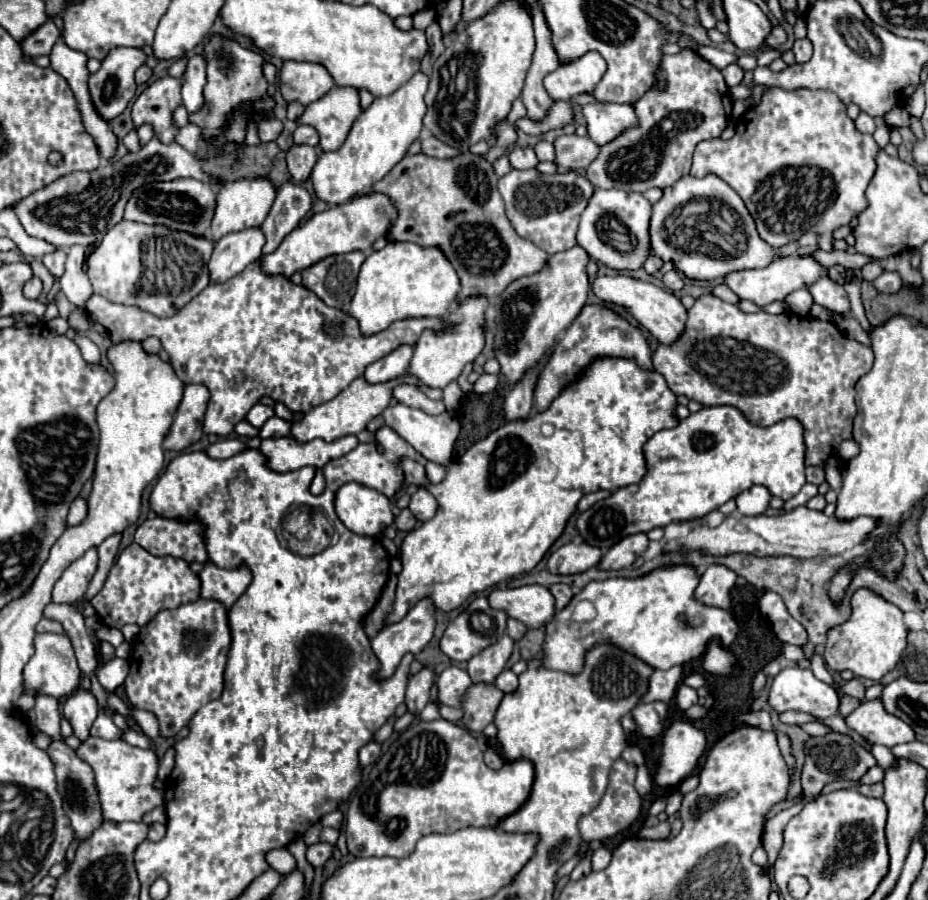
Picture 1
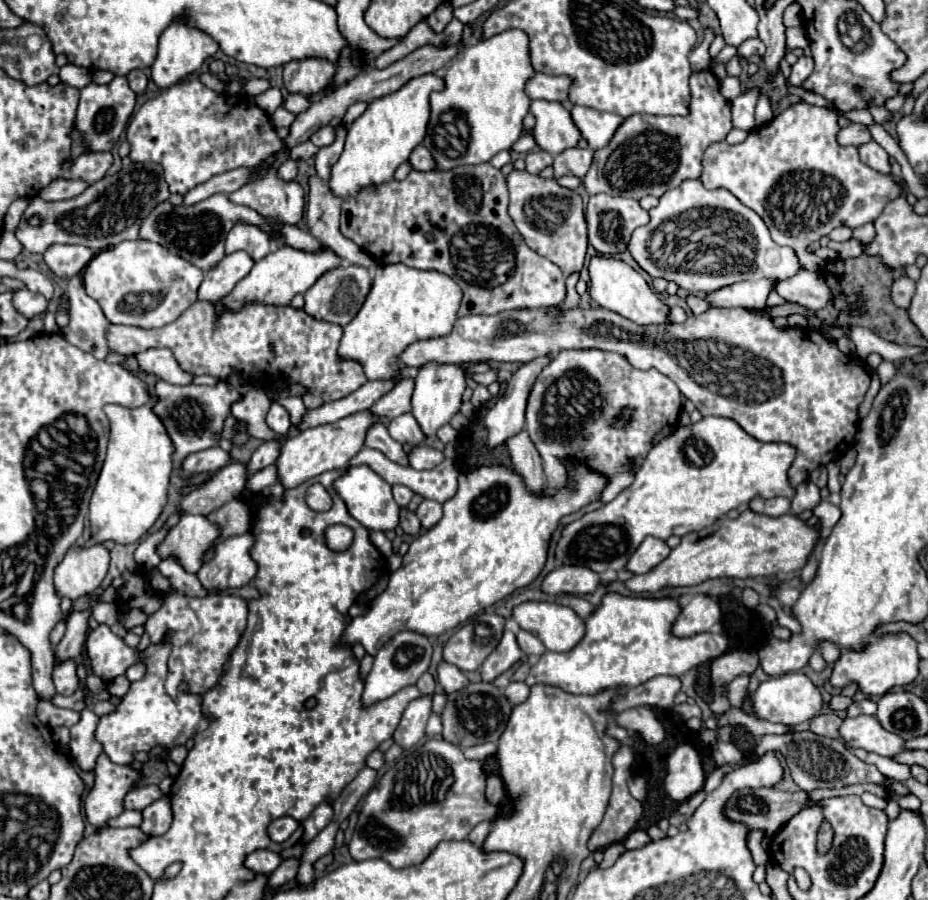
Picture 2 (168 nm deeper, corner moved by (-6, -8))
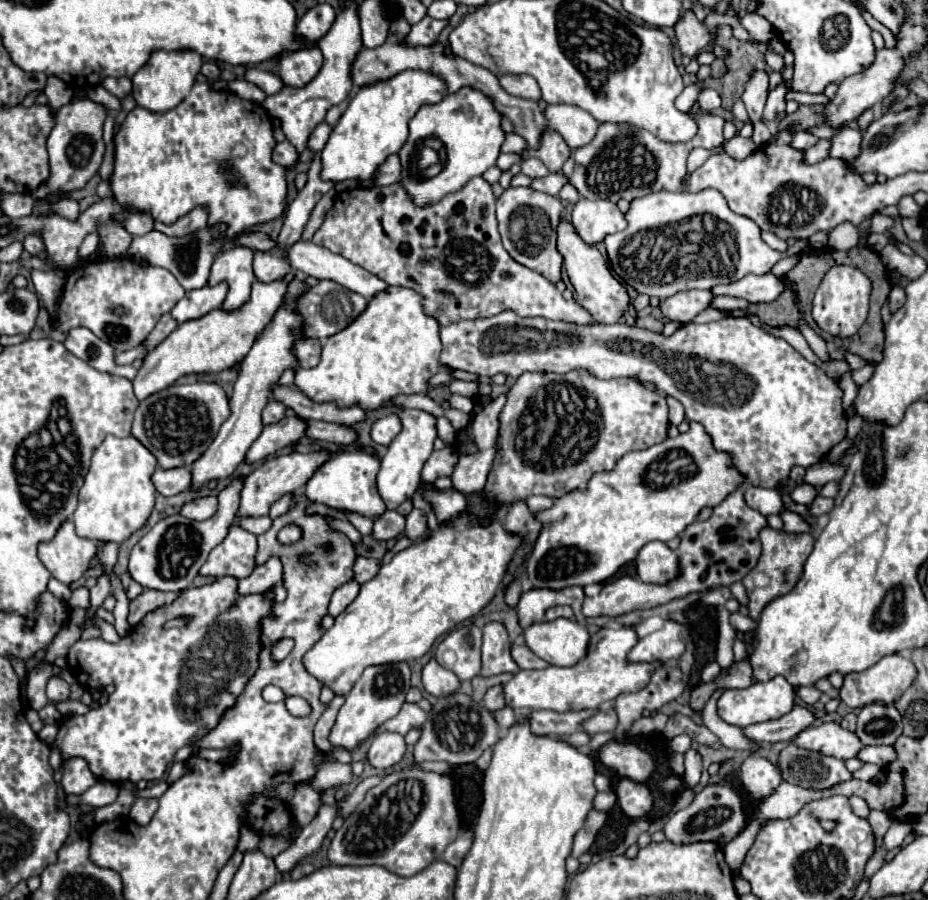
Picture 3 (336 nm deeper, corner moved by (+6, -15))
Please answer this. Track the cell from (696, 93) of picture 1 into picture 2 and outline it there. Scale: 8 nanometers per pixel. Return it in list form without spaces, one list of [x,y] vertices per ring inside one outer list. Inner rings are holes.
[[[711,70],[693,72],[691,104],[685,116],[649,116],[633,114],[625,118],[607,148],[595,152],[593,166],[585,174],[583,184],[587,194],[613,194],[641,200],[647,194],[663,196],[667,190],[677,188],[683,180],[701,176],[701,156],[713,142],[725,140],[731,132],[731,106],[719,90],[719,78]]]

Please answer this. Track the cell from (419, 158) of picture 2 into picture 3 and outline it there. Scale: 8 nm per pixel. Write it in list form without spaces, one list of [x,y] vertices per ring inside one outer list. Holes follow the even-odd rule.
[[[391,155],[387,157],[379,169],[375,171],[375,175],[371,177],[375,185],[383,187],[383,185],[393,185],[393,183],[399,183],[399,175],[401,175],[401,167],[399,167],[399,157],[397,155]]]

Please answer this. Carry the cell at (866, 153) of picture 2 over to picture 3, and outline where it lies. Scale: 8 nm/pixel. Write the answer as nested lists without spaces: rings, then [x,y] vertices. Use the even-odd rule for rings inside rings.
[[[843,127],[839,129],[831,139],[831,147],[829,147],[829,157],[837,157],[837,159],[847,159],[847,155],[855,155],[855,151],[859,151],[859,139],[861,139],[861,131],[851,129],[851,127]]]

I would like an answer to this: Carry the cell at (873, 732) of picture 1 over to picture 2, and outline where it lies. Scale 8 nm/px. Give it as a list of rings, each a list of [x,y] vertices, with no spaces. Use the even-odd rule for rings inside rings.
[[[847,716],[843,726],[839,728],[839,734],[851,746],[859,746],[881,756],[893,758],[905,752],[905,740],[885,730],[875,716],[857,716],[857,718]]]

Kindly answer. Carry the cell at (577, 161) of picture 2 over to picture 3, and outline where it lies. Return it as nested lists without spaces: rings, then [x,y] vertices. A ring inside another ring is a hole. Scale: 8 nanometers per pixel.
[[[549,173],[549,175],[541,177],[541,179],[533,179],[531,189],[541,191],[541,193],[549,193],[549,195],[557,195],[565,183],[567,183],[565,175],[561,175],[561,173]]]

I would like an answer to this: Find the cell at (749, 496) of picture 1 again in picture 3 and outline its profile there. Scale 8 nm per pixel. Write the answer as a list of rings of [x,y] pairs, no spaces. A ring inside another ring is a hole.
[[[747,485],[745,487],[745,503],[763,513],[763,515],[771,515],[771,513],[779,513],[783,509],[783,501],[781,495],[775,489],[765,489],[765,487],[753,487]]]

